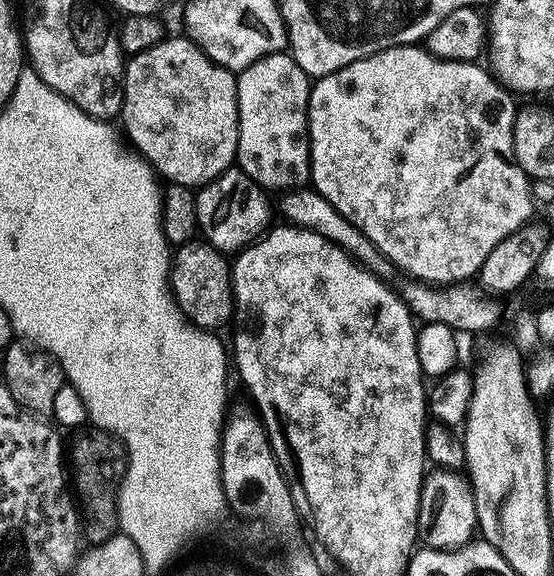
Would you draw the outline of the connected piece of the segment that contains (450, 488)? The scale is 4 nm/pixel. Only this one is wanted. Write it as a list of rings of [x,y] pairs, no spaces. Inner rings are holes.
[[[434,469],[425,476],[422,496],[418,502],[418,530],[427,548],[435,551],[454,551],[465,547],[478,531],[474,489],[465,474],[454,469]]]

